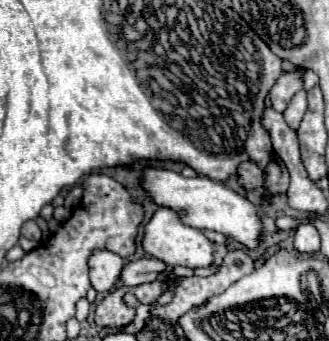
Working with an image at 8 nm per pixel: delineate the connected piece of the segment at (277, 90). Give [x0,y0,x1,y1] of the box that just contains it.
[270,66,306,112]

